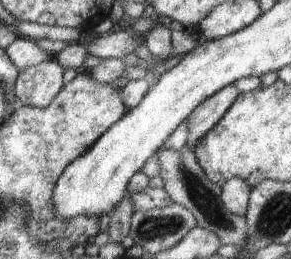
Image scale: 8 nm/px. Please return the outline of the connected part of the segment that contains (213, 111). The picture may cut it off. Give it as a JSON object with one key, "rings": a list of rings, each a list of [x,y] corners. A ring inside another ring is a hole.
{"rings":[[[228,85],[201,102],[185,120],[189,130],[186,145],[194,149],[194,146],[208,134],[208,130],[212,130],[236,102],[240,93],[236,86]]]}

